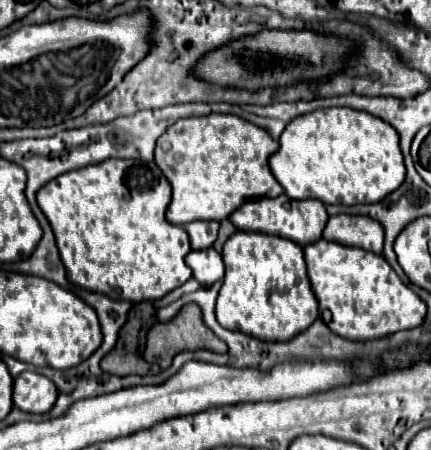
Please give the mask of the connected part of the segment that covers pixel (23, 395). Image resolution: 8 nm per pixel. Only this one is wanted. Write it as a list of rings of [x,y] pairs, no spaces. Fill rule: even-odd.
[[[23,371],[13,385],[13,403],[27,413],[47,413],[57,401],[57,387],[45,375]]]

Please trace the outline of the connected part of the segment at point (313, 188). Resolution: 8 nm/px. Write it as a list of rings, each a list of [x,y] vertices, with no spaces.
[[[317,109],[293,119],[279,139],[279,151],[271,155],[269,167],[291,199],[321,199],[323,203],[377,203],[403,183],[403,155],[397,131],[379,117],[357,109]]]

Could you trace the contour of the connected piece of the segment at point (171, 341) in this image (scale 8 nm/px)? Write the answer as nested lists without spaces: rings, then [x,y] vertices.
[[[189,303],[171,321],[155,323],[149,329],[149,333],[147,333],[147,347],[145,347],[145,361],[157,363],[161,369],[167,369],[177,353],[181,353],[181,351],[195,351],[195,349],[209,349],[209,351],[215,351],[215,353],[225,353],[227,345],[225,345],[225,341],[221,341],[201,321],[201,309],[195,303]]]

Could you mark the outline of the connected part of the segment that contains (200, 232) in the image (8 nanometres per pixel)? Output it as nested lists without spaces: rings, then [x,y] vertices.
[[[193,221],[193,223],[187,223],[185,231],[189,233],[191,249],[195,249],[195,251],[209,249],[213,245],[213,241],[217,239],[217,229],[219,229],[217,221]]]

